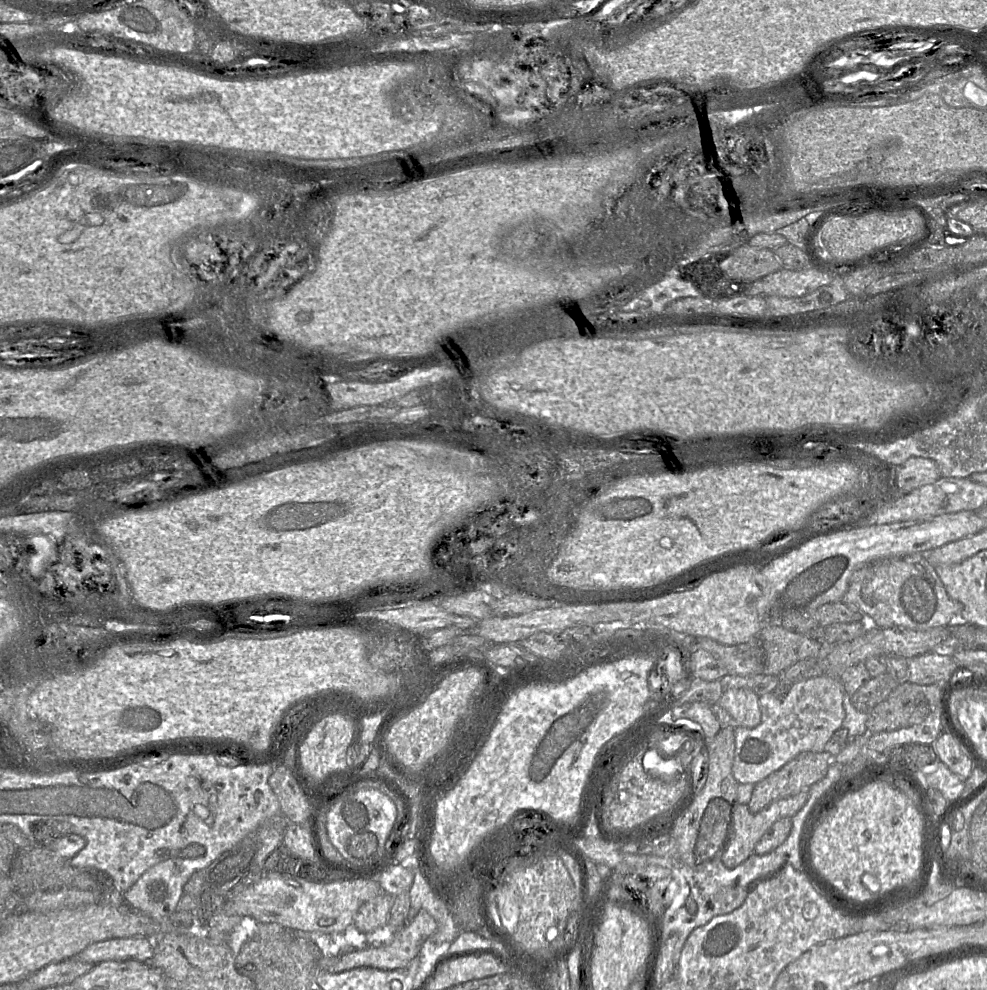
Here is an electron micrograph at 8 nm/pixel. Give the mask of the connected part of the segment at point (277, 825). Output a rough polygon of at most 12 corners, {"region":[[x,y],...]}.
{"region":[[266,819],[203,869],[186,935],[236,950],[258,922],[226,903],[263,876],[289,821]]}

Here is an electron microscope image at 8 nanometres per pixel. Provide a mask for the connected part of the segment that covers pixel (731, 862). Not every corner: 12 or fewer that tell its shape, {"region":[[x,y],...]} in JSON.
{"region":[[809,790],[773,801],[758,813],[734,807],[732,840],[721,862],[747,860],[779,819],[792,818]]}

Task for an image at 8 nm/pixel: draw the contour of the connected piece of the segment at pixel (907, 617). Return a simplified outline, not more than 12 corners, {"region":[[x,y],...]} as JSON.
{"region":[[922,553],[858,569],[842,602],[878,627],[947,627],[963,609]]}

